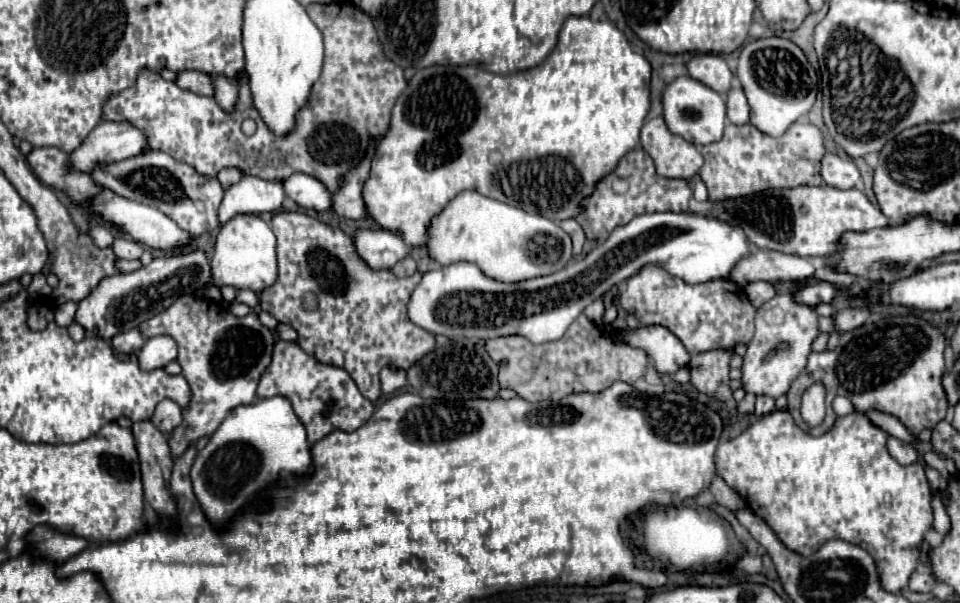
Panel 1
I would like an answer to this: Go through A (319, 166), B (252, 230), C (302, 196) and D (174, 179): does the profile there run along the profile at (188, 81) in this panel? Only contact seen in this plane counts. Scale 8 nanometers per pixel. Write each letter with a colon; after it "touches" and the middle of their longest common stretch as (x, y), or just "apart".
A: touches (191, 91)
B: apart
C: apart
D: apart

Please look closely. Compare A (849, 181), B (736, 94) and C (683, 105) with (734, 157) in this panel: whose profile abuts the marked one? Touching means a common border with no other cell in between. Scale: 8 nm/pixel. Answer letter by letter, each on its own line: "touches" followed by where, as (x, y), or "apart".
A: touches (819, 168)
B: touches (737, 124)
C: touches (719, 139)

